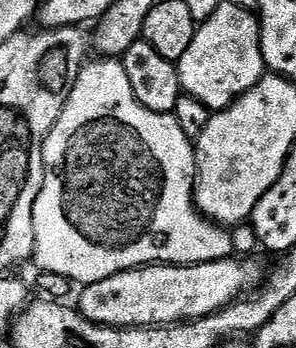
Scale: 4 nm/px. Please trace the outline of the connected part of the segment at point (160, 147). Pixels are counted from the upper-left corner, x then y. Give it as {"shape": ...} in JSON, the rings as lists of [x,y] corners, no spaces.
{"shape":[[[104,58],[89,61],[76,75],[68,92],[68,99],[64,101],[62,112],[58,120],[52,125],[52,130],[44,138],[44,180],[40,189],[35,191],[32,204],[34,252],[32,258],[40,270],[48,274],[57,274],[60,278],[69,278],[72,282],[87,284],[106,280],[118,272],[136,270],[139,266],[154,266],[163,264],[166,266],[193,266],[203,262],[213,262],[223,258],[233,257],[232,235],[225,227],[211,222],[196,209],[196,203],[192,200],[192,180],[196,173],[196,152],[193,139],[178,128],[178,120],[175,113],[159,114],[150,112],[134,96],[134,88],[130,88],[130,80],[126,77],[123,61],[115,58]]]}

